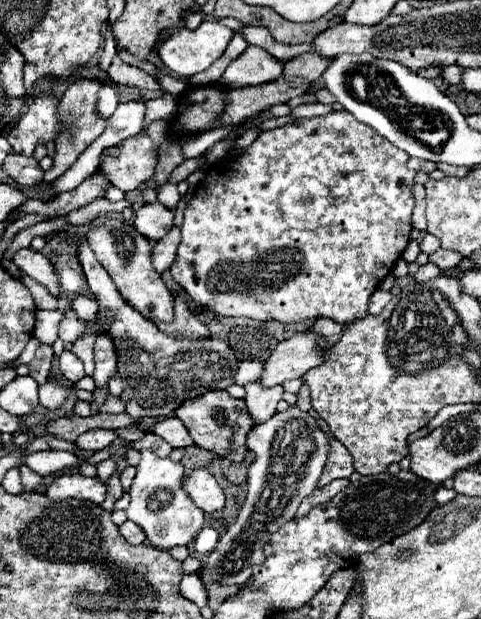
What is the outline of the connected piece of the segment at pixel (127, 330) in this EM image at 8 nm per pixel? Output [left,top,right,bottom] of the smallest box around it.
[77,242,237,424]

